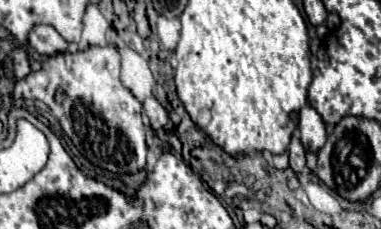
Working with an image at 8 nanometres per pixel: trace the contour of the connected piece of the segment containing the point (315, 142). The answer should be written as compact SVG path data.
M306 105L300 111L300 123L298 123L298 127L300 127L300 139L302 139L302 143L304 143L306 149L318 151L324 145L326 127L324 127L322 117L318 115L318 111L312 105Z

